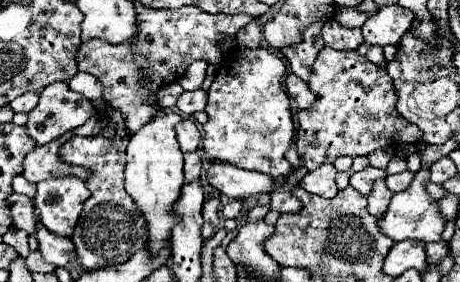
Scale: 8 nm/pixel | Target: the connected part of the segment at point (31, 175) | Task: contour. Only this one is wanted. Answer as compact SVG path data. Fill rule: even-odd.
M64 133L56 141L50 141L48 145L38 145L32 153L28 153L22 163L24 165L22 175L26 177L26 181L40 183L50 177L66 177L66 175L74 175L82 181L88 181L90 179L88 169L60 163L60 157L58 157L60 145L64 145L70 137L74 137L74 133Z

